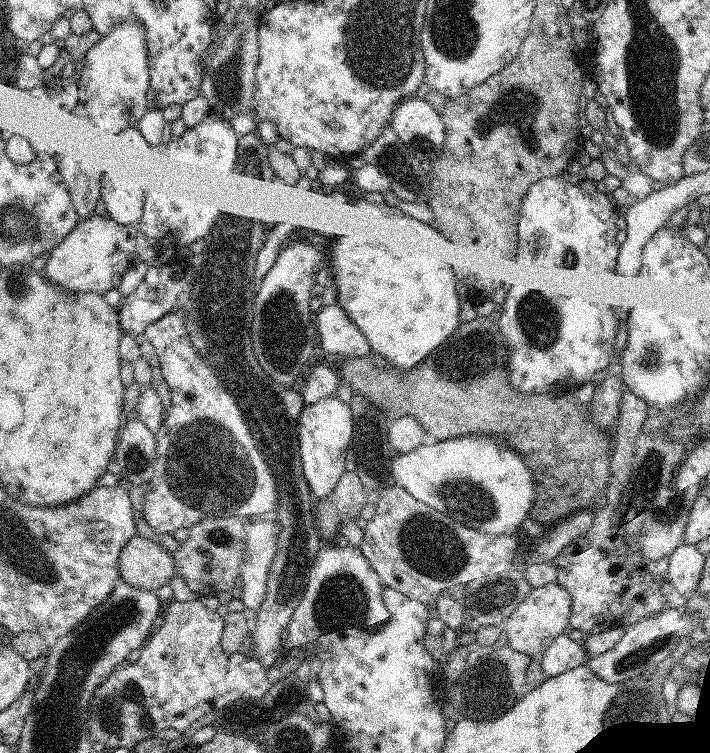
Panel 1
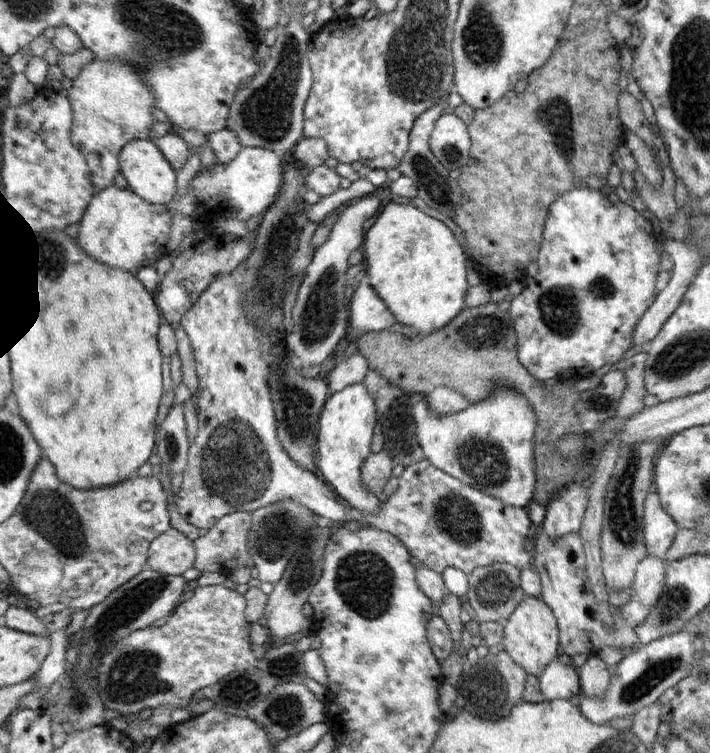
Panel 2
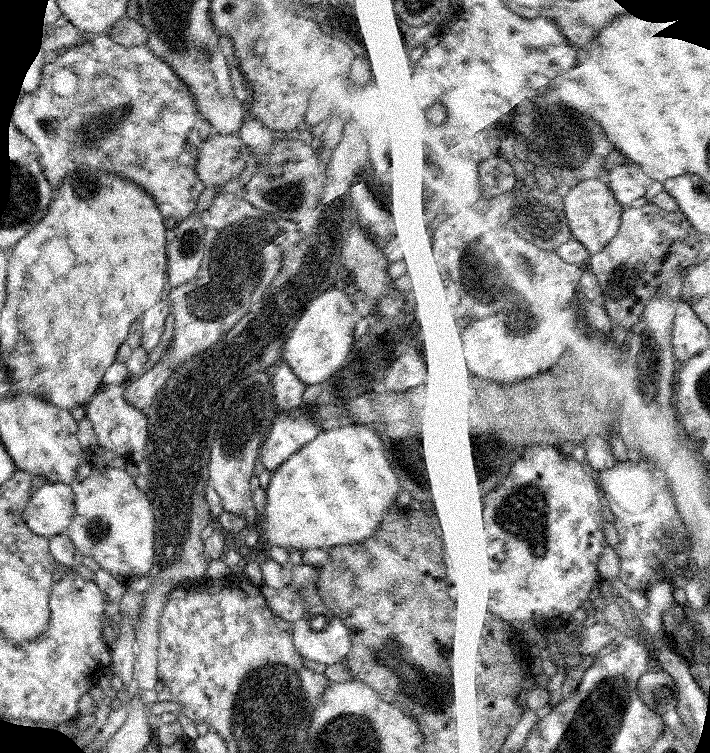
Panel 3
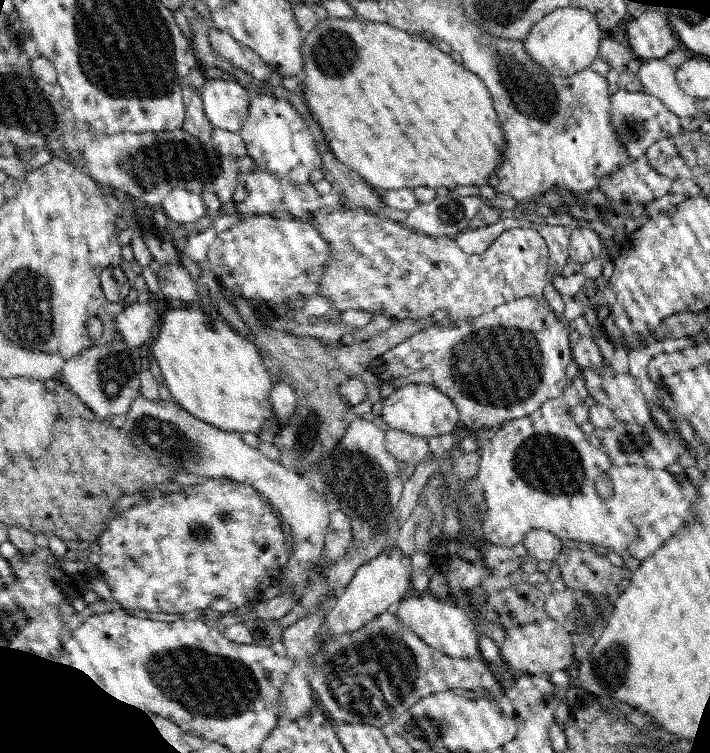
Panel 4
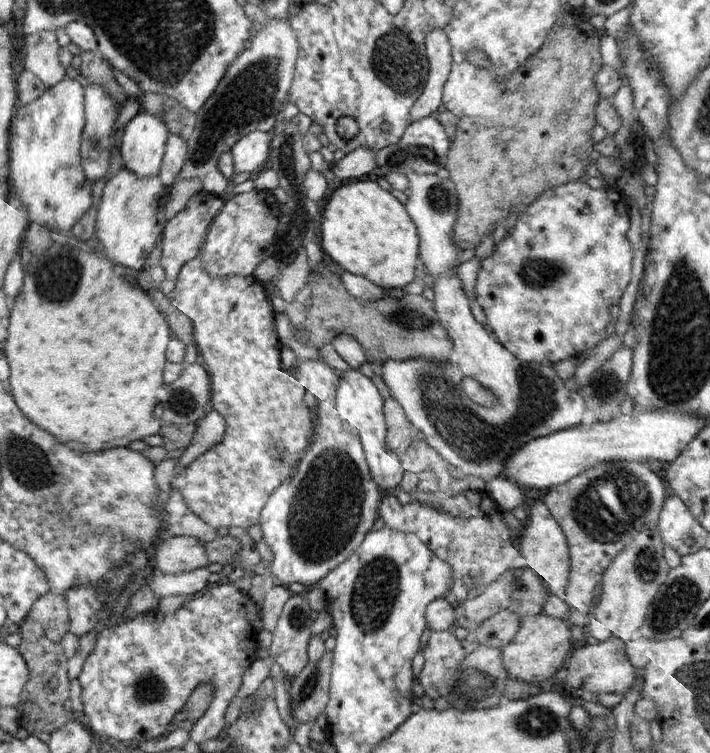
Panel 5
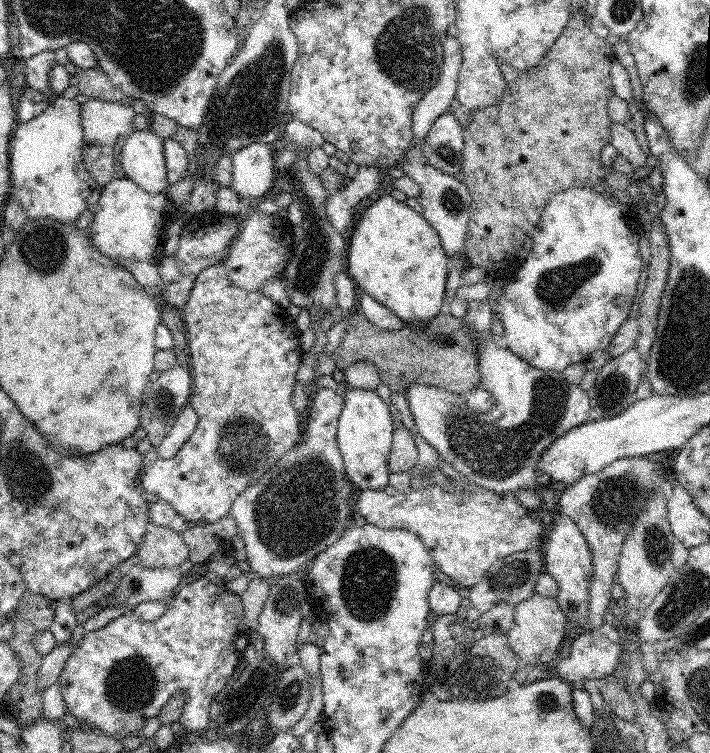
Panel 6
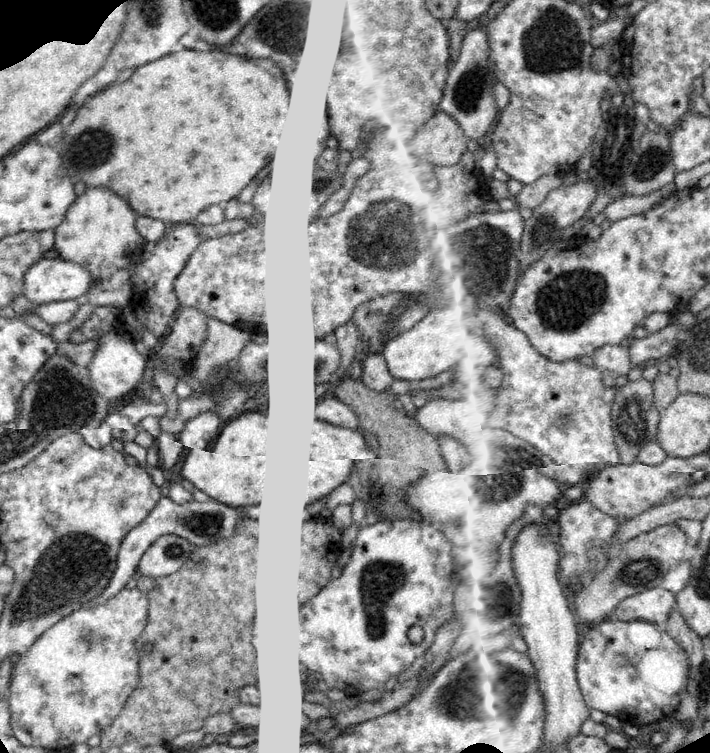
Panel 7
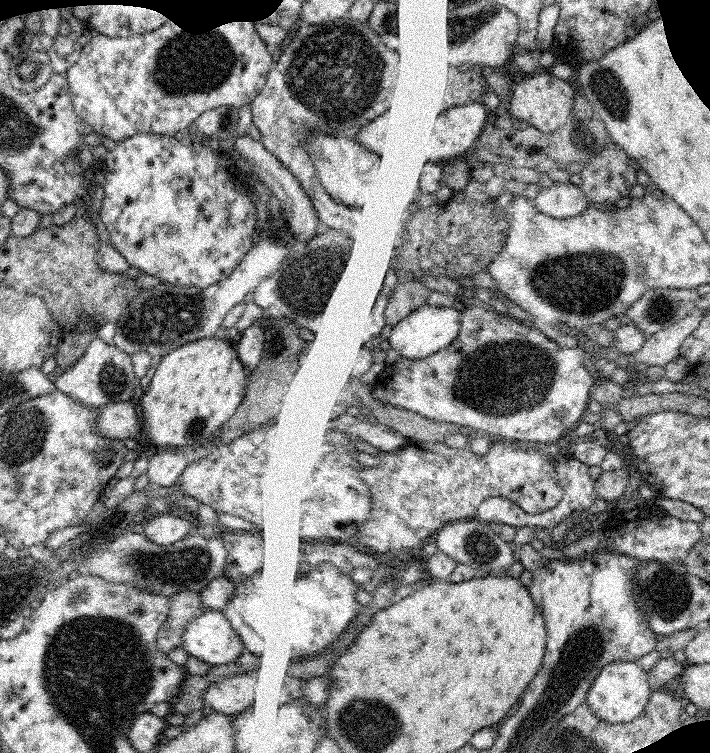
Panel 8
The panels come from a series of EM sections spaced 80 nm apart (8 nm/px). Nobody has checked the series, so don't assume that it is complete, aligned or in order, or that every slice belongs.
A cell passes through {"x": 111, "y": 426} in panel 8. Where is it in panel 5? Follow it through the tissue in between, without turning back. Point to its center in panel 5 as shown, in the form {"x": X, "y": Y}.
{"x": 361, "y": 162}

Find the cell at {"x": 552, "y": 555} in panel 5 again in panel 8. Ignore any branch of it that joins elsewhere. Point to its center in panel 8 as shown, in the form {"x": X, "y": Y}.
{"x": 449, "y": 133}

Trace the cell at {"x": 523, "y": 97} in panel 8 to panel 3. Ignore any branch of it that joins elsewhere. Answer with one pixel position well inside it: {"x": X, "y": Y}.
{"x": 595, "y": 214}

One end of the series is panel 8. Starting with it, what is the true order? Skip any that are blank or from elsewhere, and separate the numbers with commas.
8, 4, 5, 6, 7, 2, 1, 3

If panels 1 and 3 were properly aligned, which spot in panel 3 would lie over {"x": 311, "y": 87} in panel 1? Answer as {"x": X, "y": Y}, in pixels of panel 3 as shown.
{"x": 216, "y": 641}

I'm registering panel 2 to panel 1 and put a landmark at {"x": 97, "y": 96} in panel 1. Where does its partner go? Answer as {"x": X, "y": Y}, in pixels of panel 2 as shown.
{"x": 89, "y": 108}

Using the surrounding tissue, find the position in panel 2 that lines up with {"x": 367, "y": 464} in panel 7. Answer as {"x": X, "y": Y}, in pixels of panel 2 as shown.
{"x": 450, "y": 335}

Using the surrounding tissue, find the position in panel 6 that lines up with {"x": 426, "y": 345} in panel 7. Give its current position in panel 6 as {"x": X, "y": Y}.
{"x": 356, "y": 428}

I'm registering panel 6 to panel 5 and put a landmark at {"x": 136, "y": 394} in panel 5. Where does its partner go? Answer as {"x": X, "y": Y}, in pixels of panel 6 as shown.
{"x": 123, "y": 383}

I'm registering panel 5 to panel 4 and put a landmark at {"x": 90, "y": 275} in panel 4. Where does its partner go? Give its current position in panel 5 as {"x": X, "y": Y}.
{"x": 356, "y": 107}

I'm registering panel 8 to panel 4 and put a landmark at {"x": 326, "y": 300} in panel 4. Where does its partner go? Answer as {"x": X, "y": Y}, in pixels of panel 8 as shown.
{"x": 350, "y": 458}

